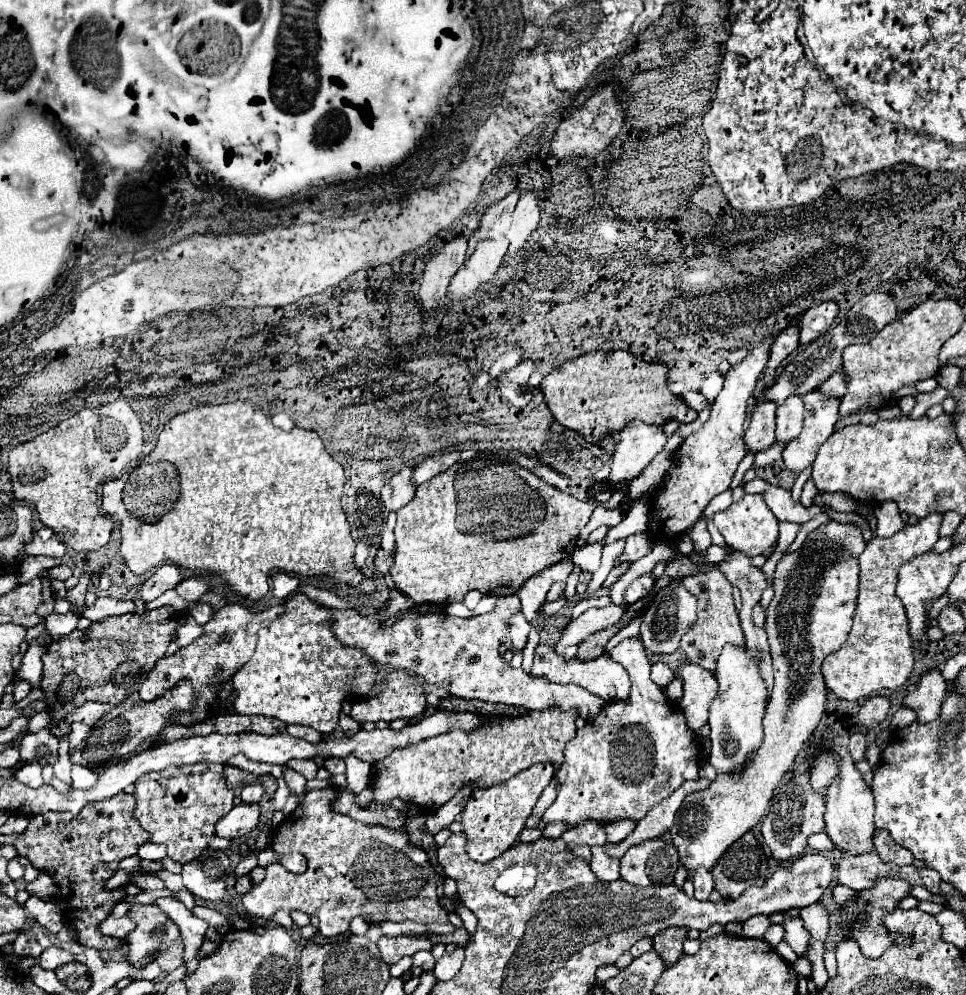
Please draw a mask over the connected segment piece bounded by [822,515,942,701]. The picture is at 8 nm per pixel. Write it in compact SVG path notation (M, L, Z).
M926 515L916 525L906 525L896 535L882 539L874 537L860 555L860 589L858 589L858 609L854 615L854 627L848 641L832 653L824 665L822 673L826 687L840 699L858 701L872 697L882 689L898 689L904 685L914 667L914 649L908 633L908 619L900 599L896 597L896 575L902 563L932 551L940 537L942 515Z

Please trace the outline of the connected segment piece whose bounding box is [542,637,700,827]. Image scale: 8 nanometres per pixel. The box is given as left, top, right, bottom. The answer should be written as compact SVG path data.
M636 637L624 639L610 651L610 657L628 671L632 681L630 695L626 701L608 703L600 711L600 715L594 717L592 721L586 721L586 725L578 729L576 737L566 745L564 763L558 769L558 781L560 781L558 797L554 805L546 809L542 817L544 823L564 821L574 827L588 819L600 823L610 823L616 819L640 821L654 805L670 797L684 781L698 779L698 769L700 769L698 737L694 731L686 727L684 713L676 711L672 703L664 697L662 689L650 679L650 663L642 647L642 641Z

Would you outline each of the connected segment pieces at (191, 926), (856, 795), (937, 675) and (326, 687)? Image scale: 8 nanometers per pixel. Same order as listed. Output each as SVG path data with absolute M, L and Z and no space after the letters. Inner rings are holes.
M158 899L156 905L160 905L170 917L172 921L180 927L180 935L182 935L182 943L184 943L184 965L186 965L186 975L190 975L190 971L194 971L194 967L198 967L198 951L204 943L206 937L206 929L210 927L208 921L194 917L180 901L176 899Z
M834 745L834 753L840 757L838 761L838 775L828 787L826 795L826 833L832 839L832 843L848 853L870 853L874 843L874 815L866 811L866 807L874 807L874 797L870 787L864 783L862 773L856 769L856 763L850 759L848 747Z
M934 667L920 677L914 691L910 691L904 697L902 707L910 707L912 711L916 711L918 721L930 723L940 713L940 705L942 705L942 697L946 695L946 687L948 685L946 685L940 669Z
M298 593L284 603L284 613L270 625L258 631L258 645L250 661L234 675L232 685L238 693L234 709L242 715L264 715L284 721L286 725L298 723L308 725L322 735L330 735L338 727L338 717L342 703L348 695L370 695L374 685L382 681L378 675L378 665L368 659L364 651L342 645L332 631L332 611L308 595Z

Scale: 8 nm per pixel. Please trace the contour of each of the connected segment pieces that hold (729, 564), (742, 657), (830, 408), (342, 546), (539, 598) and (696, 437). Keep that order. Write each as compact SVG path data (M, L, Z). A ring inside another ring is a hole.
M730 551L724 561L718 563L720 571L726 575L726 579L740 589L742 593L742 609L740 615L750 615L752 607L760 601L760 595L766 587L766 579L762 569L750 565L750 557L742 555L740 551Z
M726 645L712 673L718 681L718 695L712 699L708 707L710 713L708 723L712 727L710 763L716 767L718 773L742 771L748 765L748 755L756 751L758 745L762 743L762 719L766 713L768 691L758 671L758 663L760 663L758 651L750 651L748 647Z
M818 387L804 395L804 429L798 435L798 439L792 439L786 445L782 455L790 471L800 473L802 459L804 467L813 464L818 447L834 431L834 423L838 421L838 407L840 407L840 397L834 399L832 395L822 395Z
M236 401L236 403L224 403L224 405L206 405L206 407L198 407L198 409L180 413L180 415L176 415L174 419L170 419L166 423L162 433L158 435L156 447L146 457L142 457L142 461L138 461L136 465L134 465L134 461L128 463L126 455L128 453L124 451L124 461L118 463L118 467L116 467L114 475L110 477L110 481L102 483L100 507L106 513L110 513L112 519L116 519L120 523L120 535L122 535L120 553L122 553L122 557L126 557L126 563L128 563L132 573L142 575L148 569L158 567L162 561L170 561L170 563L174 563L178 567L184 567L184 569L190 569L190 571L206 569L206 571L212 571L212 573L220 575L236 593L240 593L240 595L244 595L246 599L252 599L252 601L262 599L268 593L270 577L276 571L294 573L294 575L328 575L328 577L334 577L338 581L346 581L346 583L354 585L362 593L372 593L374 591L376 585L370 581L370 577L362 575L356 569L356 565L354 565L356 541L352 538L351 526L346 521L346 515L342 511L342 501L340 501L342 499L342 489L344 489L344 477L346 477L344 469L326 451L326 447L324 447L324 443L322 443L318 433L302 429L302 427L292 427L286 433L286 431L274 427L272 425L272 417L266 415L256 403L252 403L252 401ZM164 461L172 463L176 467L176 471L168 471L168 463L164 463Z
M572 559L558 561L554 567L546 567L546 571L540 571L528 579L518 591L517 595L521 600L522 612L530 624L534 623L540 603L546 601L548 587L556 581L566 581L568 575L572 573L572 565L574 565Z
M772 337L754 347L742 361L738 361L726 371L724 387L712 405L710 419L682 443L682 447L676 451L672 467L668 469L668 473L664 475L662 483L654 493L654 499L650 503L652 507L650 533L658 531L658 535L662 533L666 539L674 537L678 531L682 535L686 527L698 521L710 499L730 487L736 467L746 455L746 445L744 445L746 405L756 387L758 375L764 371L766 359L770 357L770 347L772 347Z

